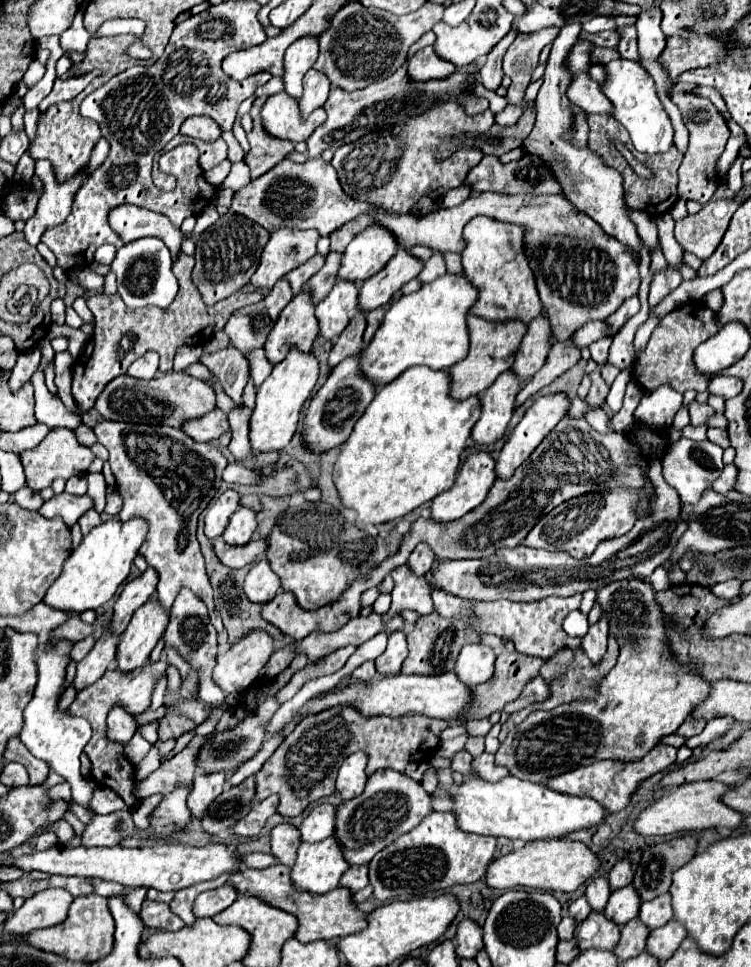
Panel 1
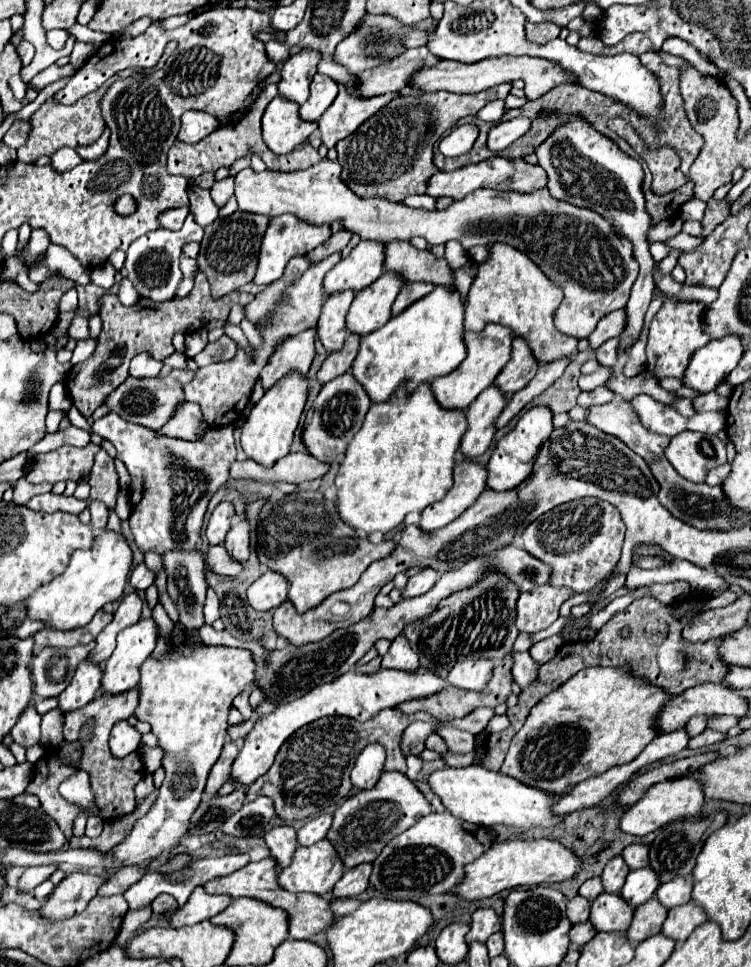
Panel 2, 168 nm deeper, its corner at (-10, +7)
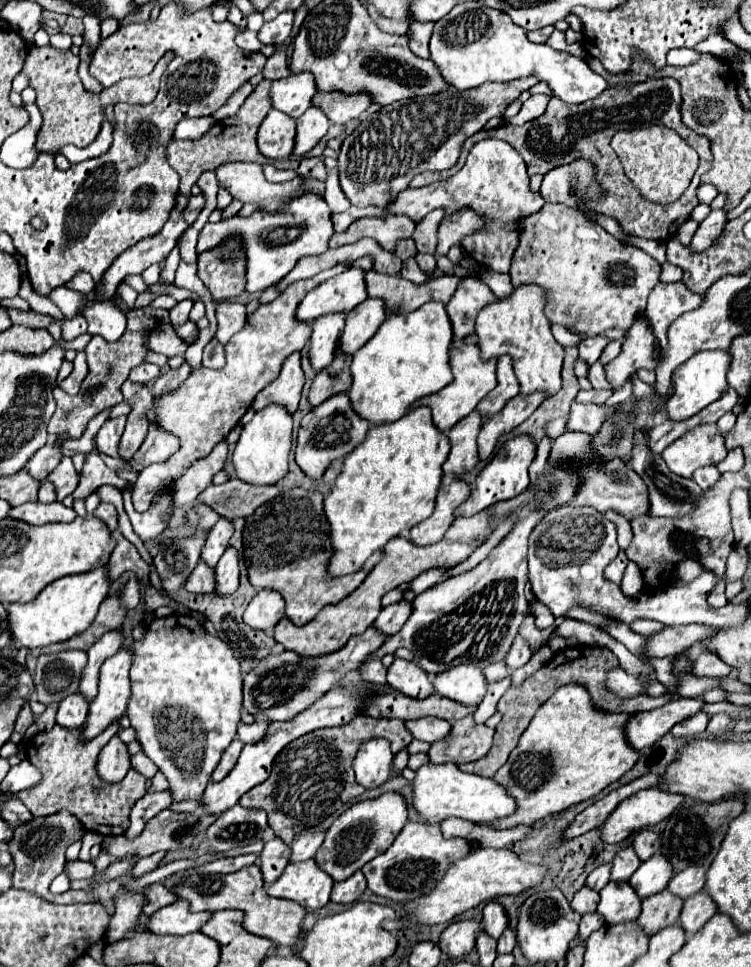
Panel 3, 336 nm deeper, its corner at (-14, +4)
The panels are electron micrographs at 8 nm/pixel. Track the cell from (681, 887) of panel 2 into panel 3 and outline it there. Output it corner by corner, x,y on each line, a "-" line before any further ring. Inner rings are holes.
687,867
685,871
677,873
671,881
669,881
669,891
687,899
695,893
699,893
705,885
705,877
707,875
707,867

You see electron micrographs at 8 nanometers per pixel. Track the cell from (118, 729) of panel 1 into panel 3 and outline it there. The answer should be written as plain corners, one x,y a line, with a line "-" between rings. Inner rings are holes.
115,735
99,753
97,759
97,775
105,783
119,783
127,771
131,769
129,753
125,743

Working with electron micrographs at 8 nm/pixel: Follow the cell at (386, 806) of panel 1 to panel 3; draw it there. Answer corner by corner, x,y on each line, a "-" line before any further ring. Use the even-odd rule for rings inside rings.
383,793
377,799
367,799
349,807
335,823
327,829
325,841
319,847
315,861
333,881
345,881
359,871
367,861
375,859
393,843
403,825
407,823
407,805
399,793

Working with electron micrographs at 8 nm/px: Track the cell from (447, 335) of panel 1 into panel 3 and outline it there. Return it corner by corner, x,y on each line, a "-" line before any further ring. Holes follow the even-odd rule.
429,301
411,313
391,315
375,337
353,355
353,385
347,393
353,411
371,425
401,419
411,403
451,383
451,369
447,367
451,343
453,331
443,303

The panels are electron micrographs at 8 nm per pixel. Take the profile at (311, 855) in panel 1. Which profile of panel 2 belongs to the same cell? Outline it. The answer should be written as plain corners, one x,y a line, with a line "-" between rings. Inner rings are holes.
325,838
313,846
299,846
293,862
281,870
279,884
289,892
331,894
345,866
335,846

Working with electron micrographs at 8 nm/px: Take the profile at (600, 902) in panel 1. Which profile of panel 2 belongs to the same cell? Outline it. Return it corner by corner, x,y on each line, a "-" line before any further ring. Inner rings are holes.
615,856
613,860
607,862
603,874
601,874
601,880
603,880
603,890
609,892
609,894
617,894
621,892
623,884
625,884
625,876
629,874
629,868
627,864
623,862
621,856

